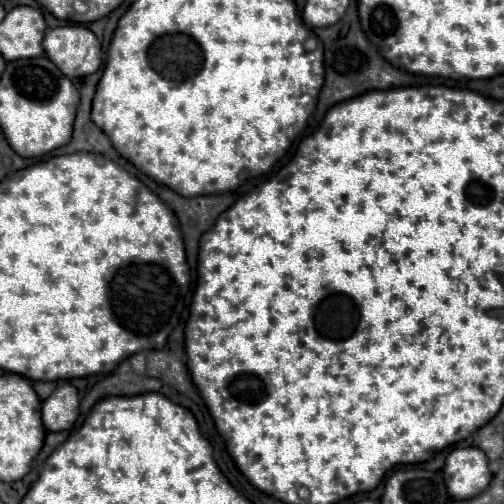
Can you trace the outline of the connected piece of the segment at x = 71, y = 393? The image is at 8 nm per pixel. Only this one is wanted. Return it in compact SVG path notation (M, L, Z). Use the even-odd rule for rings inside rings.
M62 383L42 403L42 423L46 431L66 431L78 419L78 391L70 383Z

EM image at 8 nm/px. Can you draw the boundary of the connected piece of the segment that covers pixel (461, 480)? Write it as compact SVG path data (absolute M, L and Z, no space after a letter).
M478 447L452 449L446 457L442 473L446 489L454 499L470 499L480 495L492 479L488 457Z

